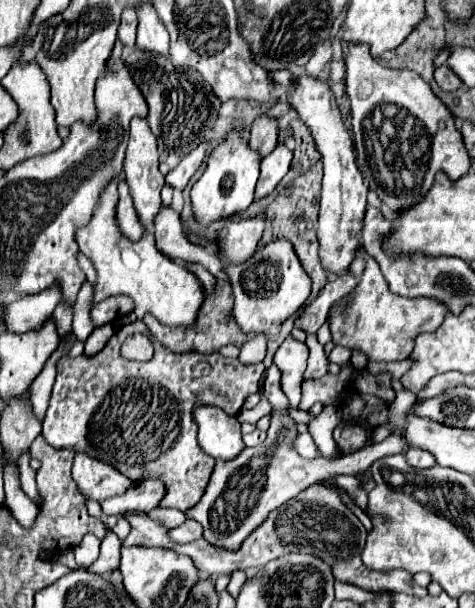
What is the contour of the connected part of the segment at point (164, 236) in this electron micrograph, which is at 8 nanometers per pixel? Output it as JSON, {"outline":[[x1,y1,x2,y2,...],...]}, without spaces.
{"outline":[[163,206,155,218,155,242,169,258,183,258,187,262,203,264,217,280,227,280,223,264,215,254,207,254,201,244,193,244,183,232,179,212,171,206]]}

